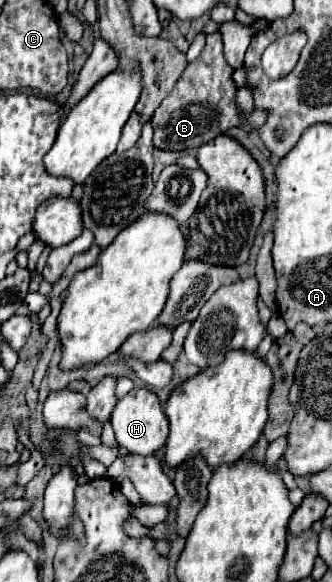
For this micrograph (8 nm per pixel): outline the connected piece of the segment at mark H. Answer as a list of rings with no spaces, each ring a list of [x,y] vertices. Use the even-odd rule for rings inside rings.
[[[134,387],[126,397],[122,397],[116,403],[112,413],[112,427],[120,447],[138,455],[152,455],[154,451],[164,447],[168,437],[168,419],[162,411],[160,399],[156,397],[154,391],[142,389],[142,387]]]

